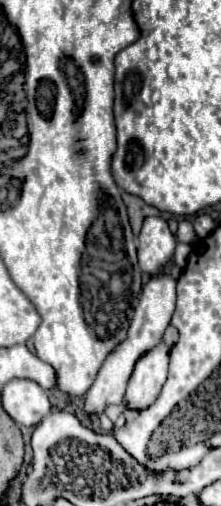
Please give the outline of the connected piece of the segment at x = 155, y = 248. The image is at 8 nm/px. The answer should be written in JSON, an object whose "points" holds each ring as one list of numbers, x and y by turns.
{"points":[[144,218,138,234,138,264,148,274,158,274,174,256,176,240,162,218]]}

